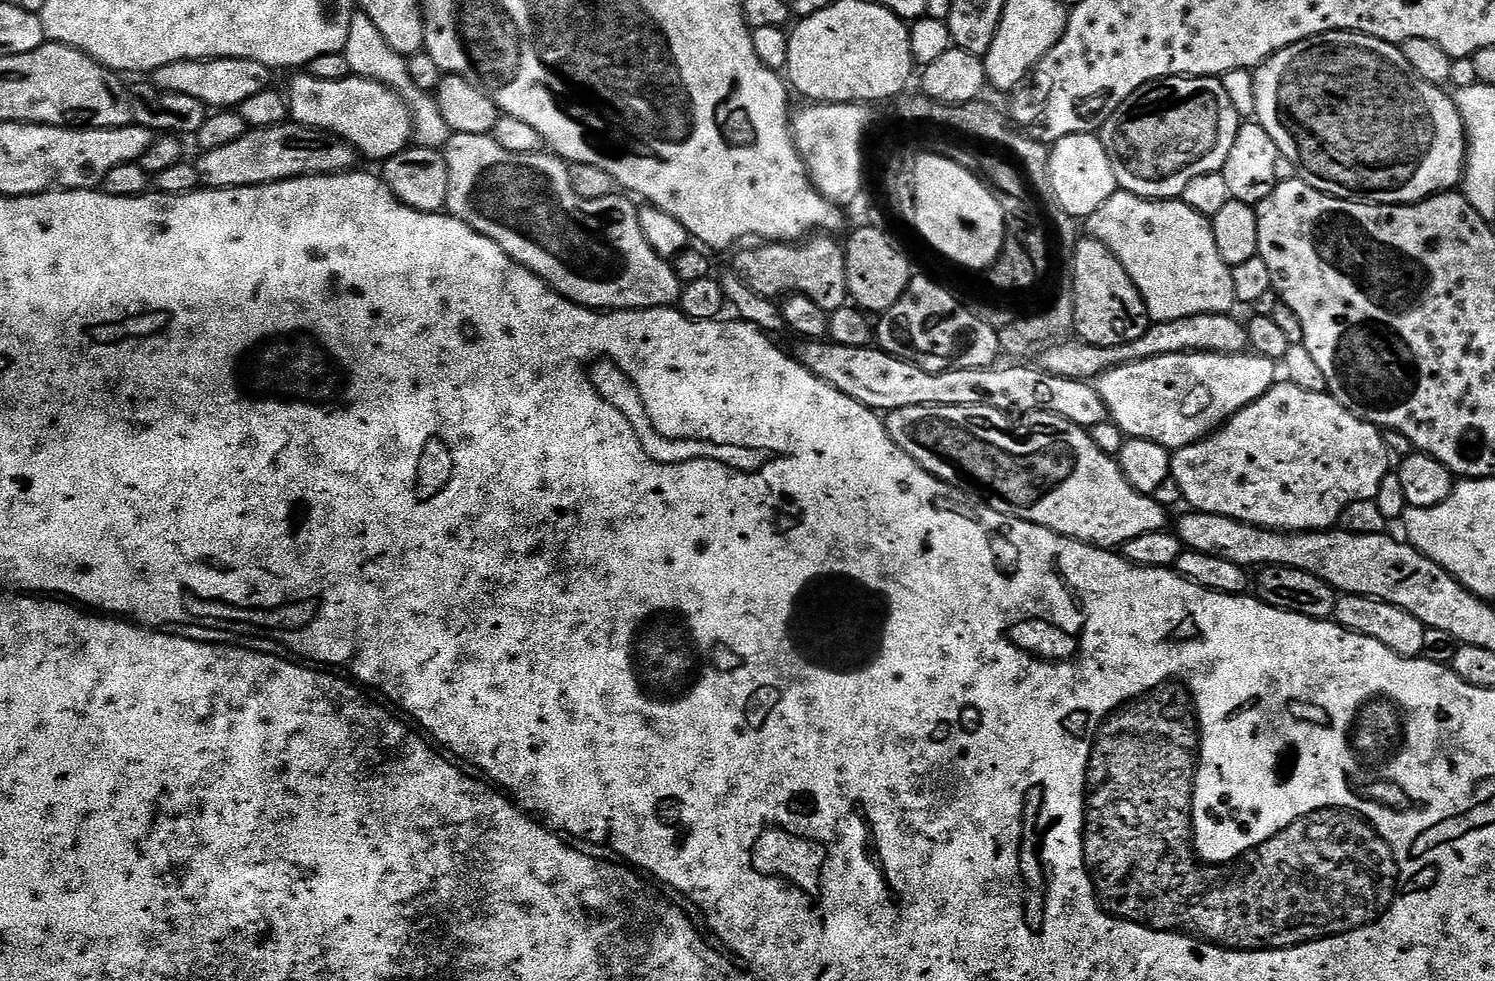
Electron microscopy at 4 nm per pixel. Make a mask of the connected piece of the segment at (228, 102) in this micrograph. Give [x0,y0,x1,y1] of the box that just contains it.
[150,60,272,110]

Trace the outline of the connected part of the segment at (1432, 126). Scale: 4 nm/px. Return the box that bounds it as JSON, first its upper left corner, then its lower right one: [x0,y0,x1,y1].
[1254,32,1468,204]

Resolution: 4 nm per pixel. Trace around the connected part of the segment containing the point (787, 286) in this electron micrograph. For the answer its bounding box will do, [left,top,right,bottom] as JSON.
[734,234,850,313]

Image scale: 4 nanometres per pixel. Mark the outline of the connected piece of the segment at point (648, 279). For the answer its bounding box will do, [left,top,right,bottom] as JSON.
[442,134,682,310]

